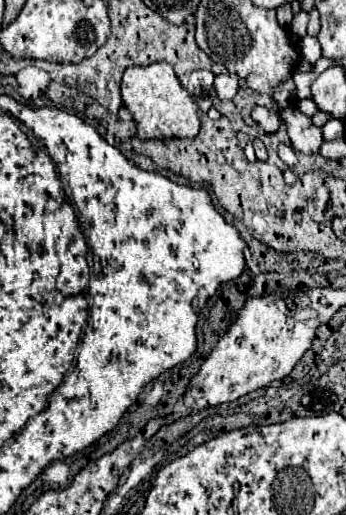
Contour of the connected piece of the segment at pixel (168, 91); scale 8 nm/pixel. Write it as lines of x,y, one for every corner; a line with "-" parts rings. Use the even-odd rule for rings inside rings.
151,63
147,67
127,67
121,81
123,105
133,115
139,139
195,137
199,133
199,107
175,77
171,65

